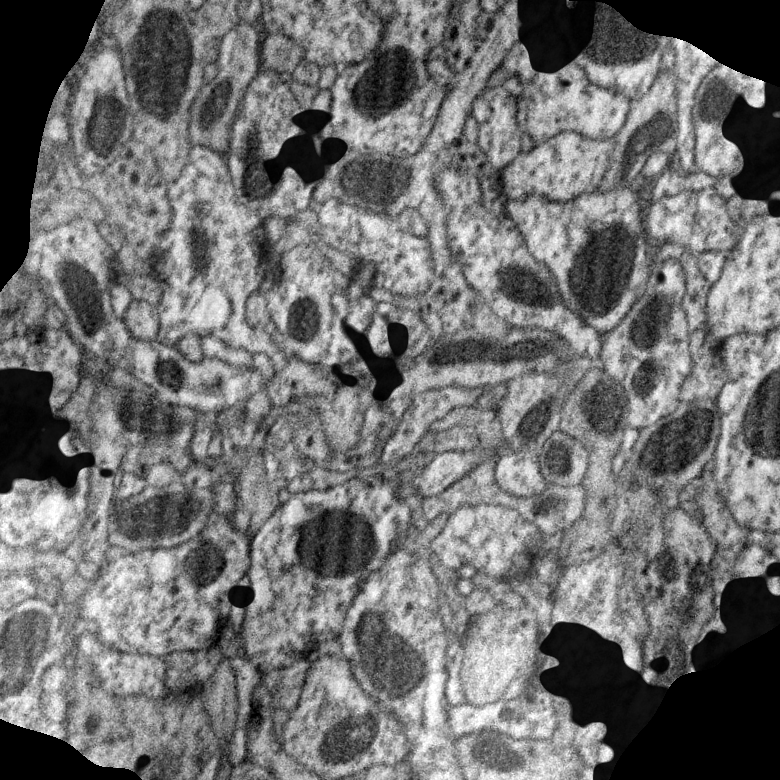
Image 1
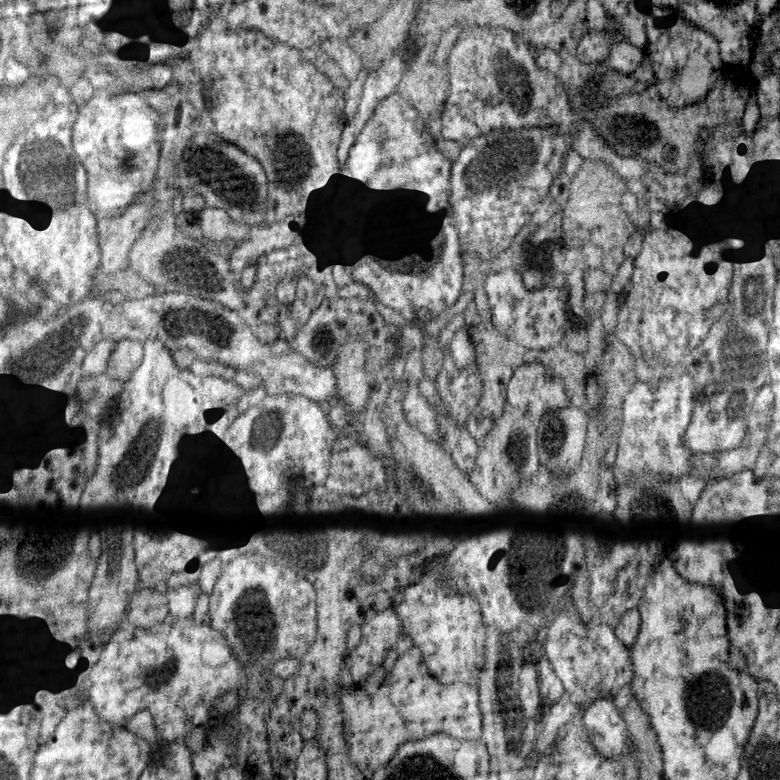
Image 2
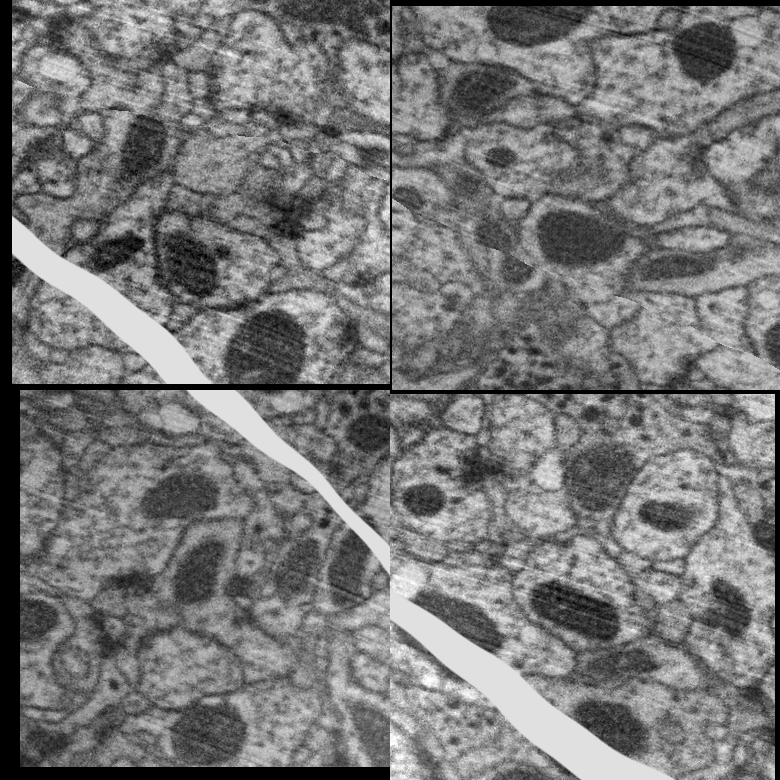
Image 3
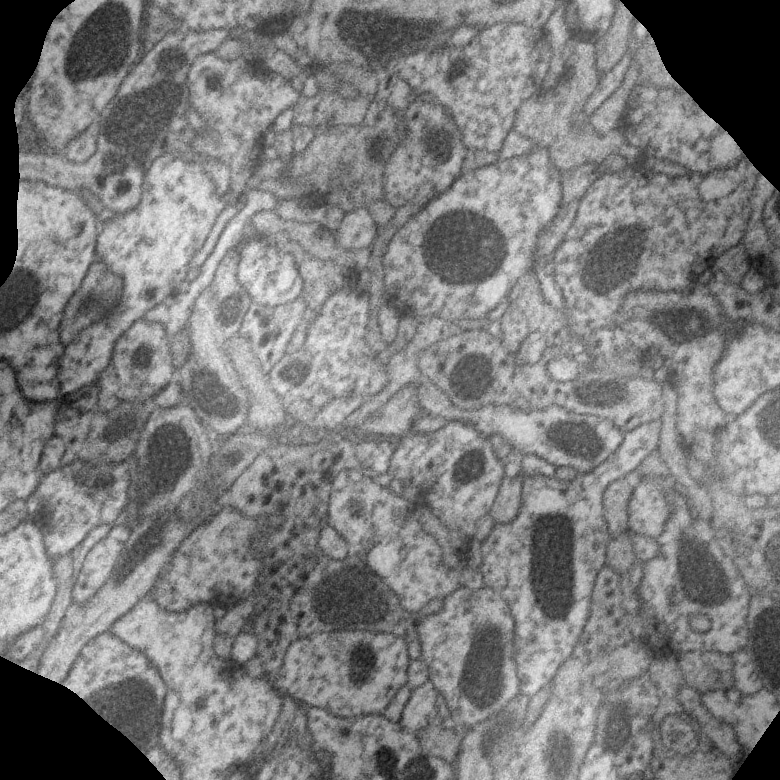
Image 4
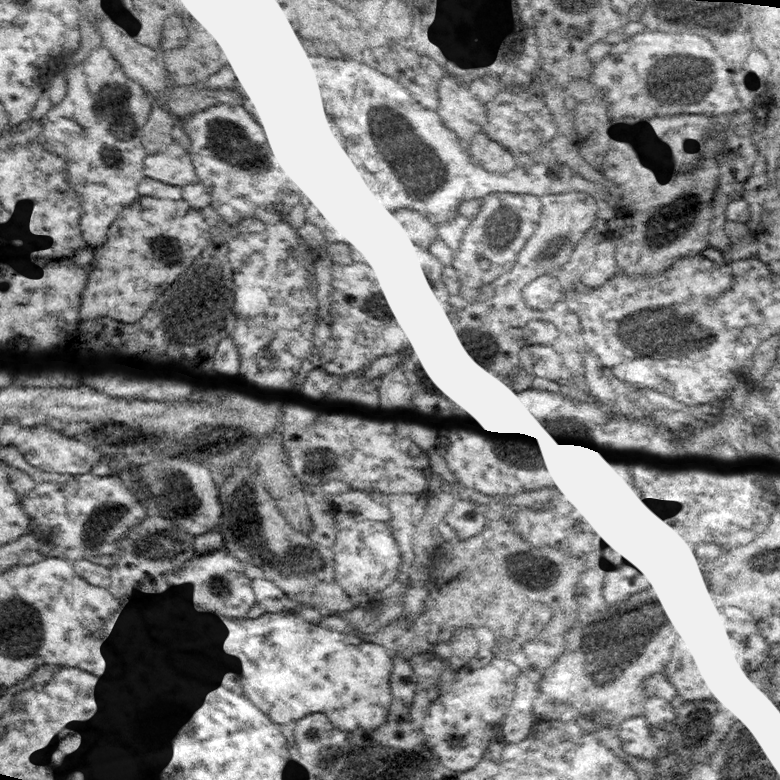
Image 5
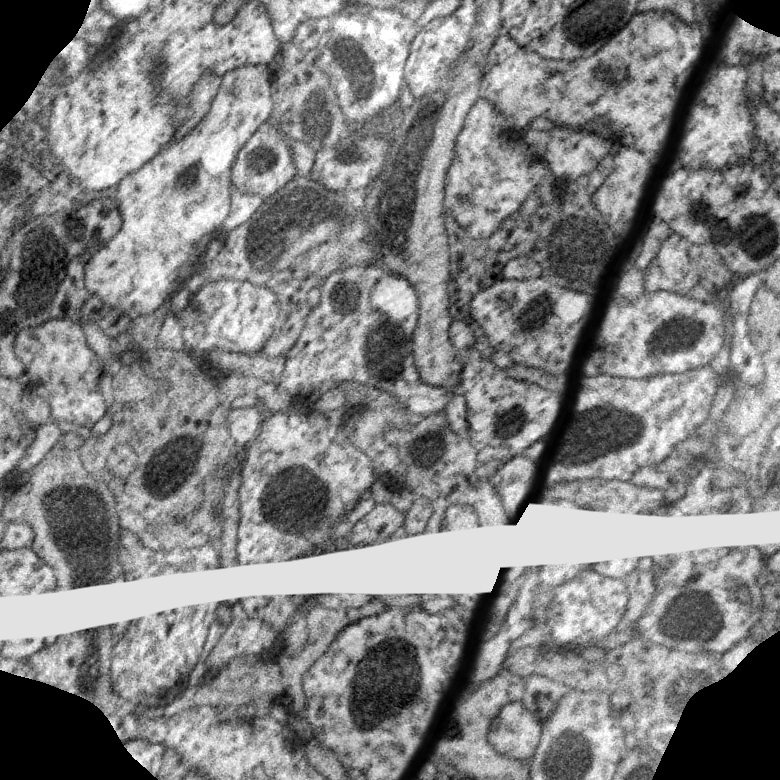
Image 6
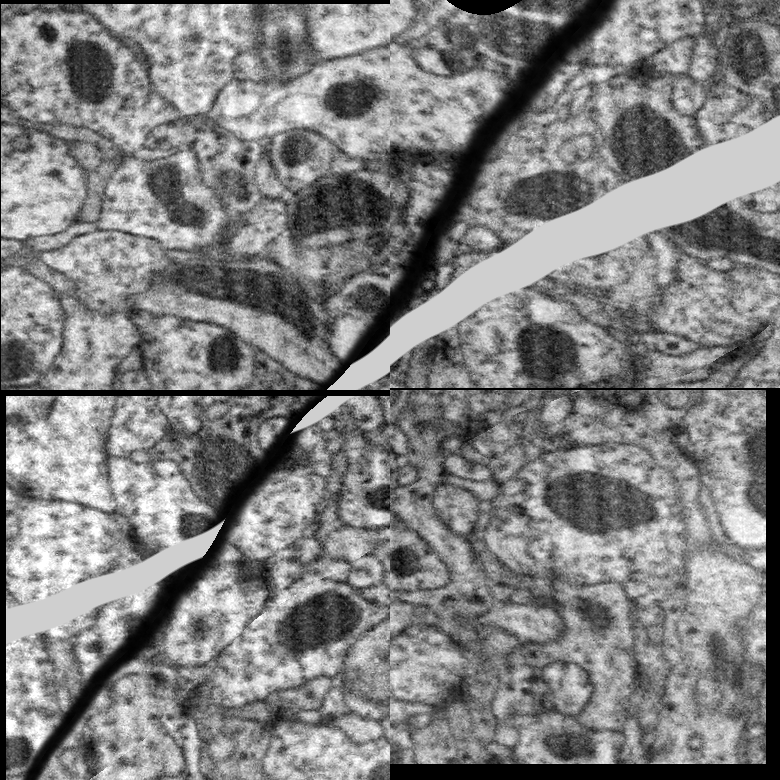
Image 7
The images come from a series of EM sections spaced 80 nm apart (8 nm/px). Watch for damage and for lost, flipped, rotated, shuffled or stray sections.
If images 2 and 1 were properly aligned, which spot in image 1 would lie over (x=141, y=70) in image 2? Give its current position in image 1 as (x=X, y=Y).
(x=26, y=565)

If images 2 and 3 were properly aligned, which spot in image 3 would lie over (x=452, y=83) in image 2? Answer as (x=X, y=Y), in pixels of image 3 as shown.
(x=87, y=343)

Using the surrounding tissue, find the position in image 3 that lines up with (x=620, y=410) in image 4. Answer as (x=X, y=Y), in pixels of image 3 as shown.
(x=303, y=589)

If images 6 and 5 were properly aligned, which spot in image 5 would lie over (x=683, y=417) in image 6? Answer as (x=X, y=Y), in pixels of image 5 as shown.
(x=355, y=77)

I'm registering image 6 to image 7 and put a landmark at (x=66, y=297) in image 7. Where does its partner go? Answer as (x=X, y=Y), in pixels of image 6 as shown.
(x=498, y=41)

